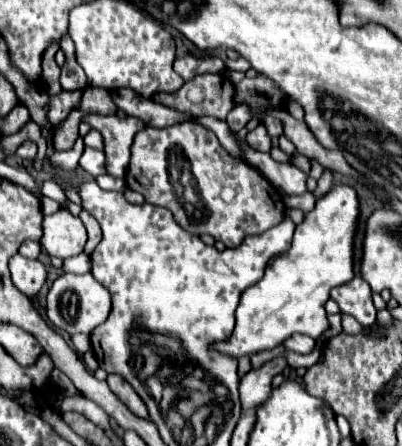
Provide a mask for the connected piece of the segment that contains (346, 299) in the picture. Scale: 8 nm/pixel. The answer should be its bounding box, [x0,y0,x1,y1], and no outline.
[330,278,376,326]

